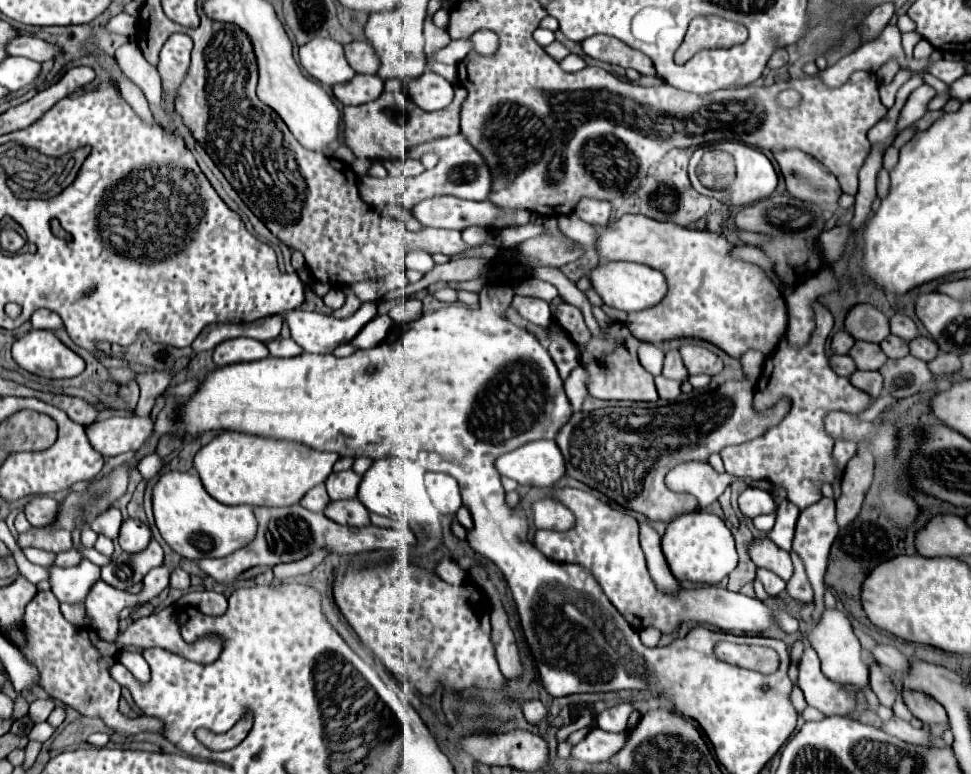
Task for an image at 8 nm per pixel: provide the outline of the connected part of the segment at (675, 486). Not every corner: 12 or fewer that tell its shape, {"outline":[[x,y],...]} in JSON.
{"outline":[[683,462],[665,476],[669,490],[693,494],[701,508],[731,482],[709,462]]}

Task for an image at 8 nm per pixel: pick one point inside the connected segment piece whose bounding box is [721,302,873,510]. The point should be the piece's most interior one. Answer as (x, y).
(796, 454)

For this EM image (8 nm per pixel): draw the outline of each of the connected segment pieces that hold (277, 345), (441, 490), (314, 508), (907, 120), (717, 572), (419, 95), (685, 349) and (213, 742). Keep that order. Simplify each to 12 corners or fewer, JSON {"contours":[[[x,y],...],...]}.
{"contours":[[[291,338],[267,342],[271,356],[291,358],[303,350]],[[427,472],[425,486],[441,514],[461,506],[459,486],[449,474]],[[325,484],[311,488],[301,506],[311,512],[323,512],[329,504]],[[919,86],[907,100],[897,132],[927,112],[935,96],[931,86]],[[719,516],[671,520],[661,548],[679,582],[717,584],[737,566]],[[435,72],[409,82],[409,96],[423,110],[441,110],[453,86]],[[685,342],[683,364],[693,374],[715,376],[723,362],[705,346]],[[246,714],[229,732],[201,728],[196,738],[209,750],[235,748],[249,734],[253,717]]]}

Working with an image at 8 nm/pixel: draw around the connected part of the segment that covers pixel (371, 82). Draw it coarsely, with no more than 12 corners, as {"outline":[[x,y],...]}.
{"outline":[[357,74],[333,86],[333,96],[343,106],[371,102],[383,92],[377,76]]}

